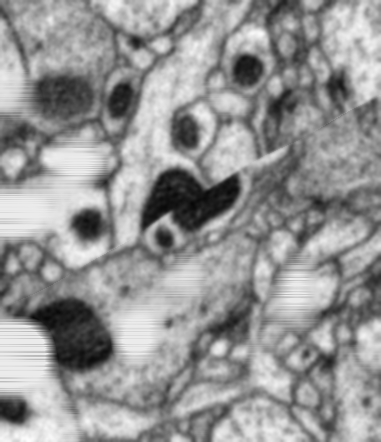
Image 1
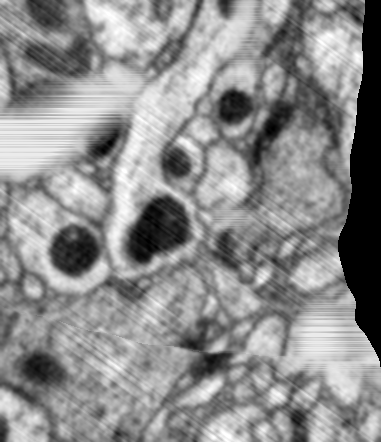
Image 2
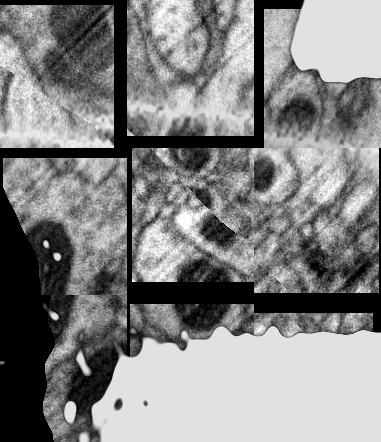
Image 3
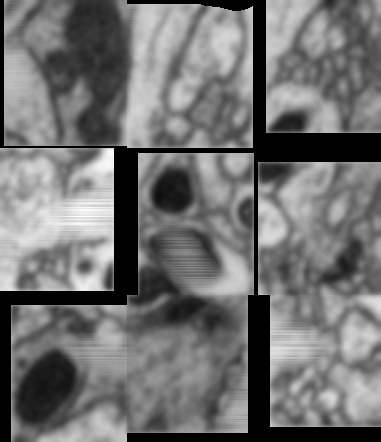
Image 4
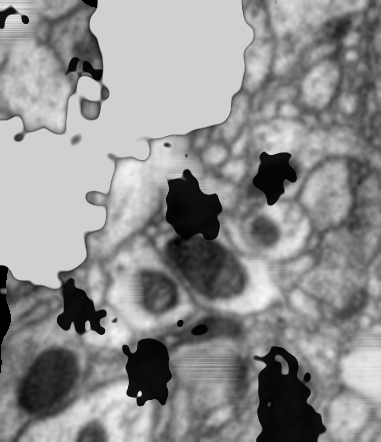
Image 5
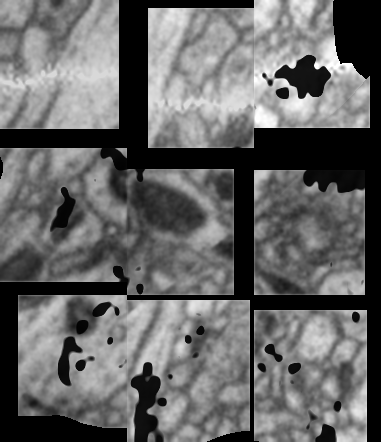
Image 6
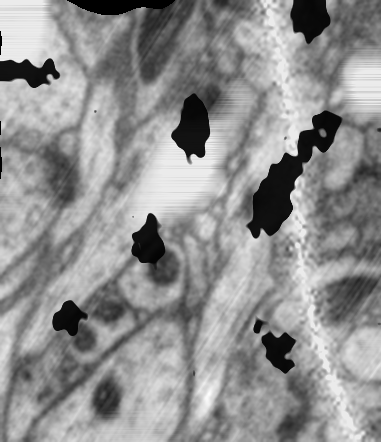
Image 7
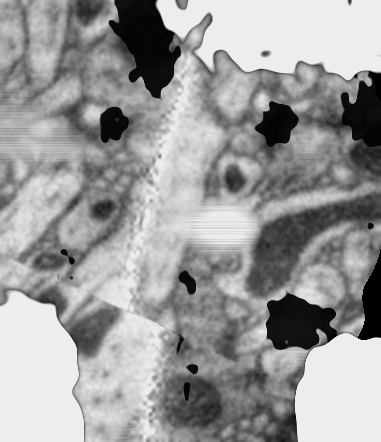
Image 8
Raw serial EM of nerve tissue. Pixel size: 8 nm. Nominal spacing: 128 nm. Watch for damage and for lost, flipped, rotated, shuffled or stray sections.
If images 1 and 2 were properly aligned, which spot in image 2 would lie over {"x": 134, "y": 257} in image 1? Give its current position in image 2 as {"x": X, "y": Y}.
{"x": 86, "y": 297}

